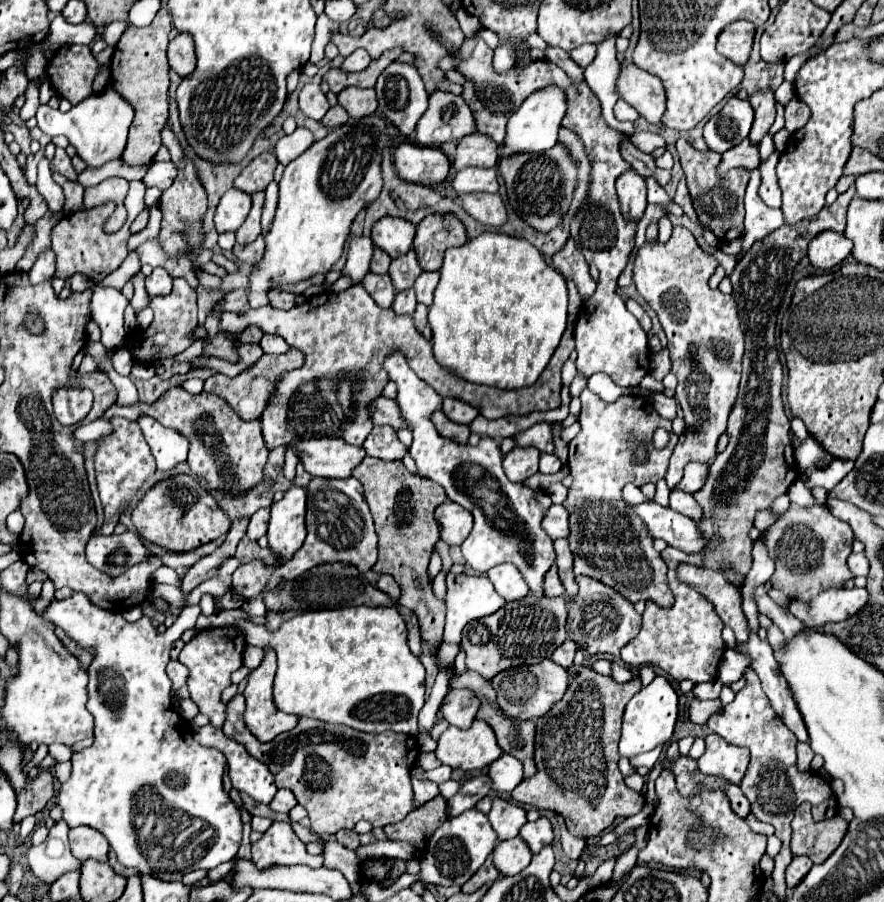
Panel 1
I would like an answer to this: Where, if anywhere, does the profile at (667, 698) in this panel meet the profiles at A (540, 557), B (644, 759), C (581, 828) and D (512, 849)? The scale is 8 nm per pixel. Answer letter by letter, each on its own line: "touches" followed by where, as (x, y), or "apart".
A: apart
B: touches (646, 751)
C: touches (622, 720)
D: apart

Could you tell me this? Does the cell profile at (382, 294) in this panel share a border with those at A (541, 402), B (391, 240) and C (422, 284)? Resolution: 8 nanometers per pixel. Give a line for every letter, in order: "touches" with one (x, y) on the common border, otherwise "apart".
A: touches (373, 298)
B: apart
C: apart

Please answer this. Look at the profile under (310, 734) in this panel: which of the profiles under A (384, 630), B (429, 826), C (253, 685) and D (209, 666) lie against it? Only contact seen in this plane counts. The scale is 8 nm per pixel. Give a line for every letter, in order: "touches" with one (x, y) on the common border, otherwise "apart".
A: touches (356, 728)
B: touches (399, 820)
C: touches (253, 734)
D: touches (225, 715)

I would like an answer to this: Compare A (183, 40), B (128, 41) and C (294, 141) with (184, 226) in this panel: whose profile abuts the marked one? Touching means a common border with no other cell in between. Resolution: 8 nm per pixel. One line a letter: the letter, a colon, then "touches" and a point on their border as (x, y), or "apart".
A: apart
B: touches (161, 131)
C: apart

